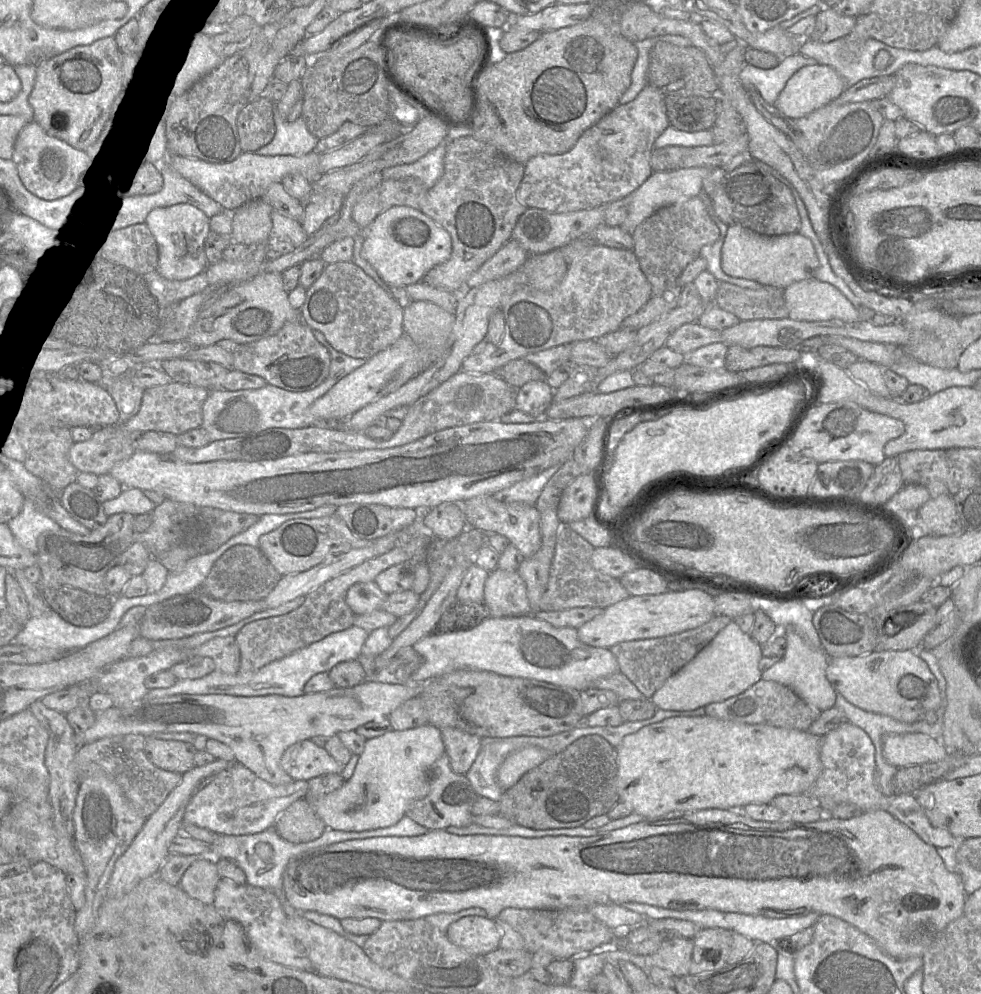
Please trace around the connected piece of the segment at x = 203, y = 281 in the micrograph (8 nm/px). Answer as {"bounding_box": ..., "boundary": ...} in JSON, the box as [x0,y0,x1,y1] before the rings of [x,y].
{"bounding_box":[143,269,209,310],"boundary":[[[155,269],[147,272],[143,278],[149,291],[156,298],[160,310],[203,291],[209,285],[204,271],[184,280],[169,280]]]}

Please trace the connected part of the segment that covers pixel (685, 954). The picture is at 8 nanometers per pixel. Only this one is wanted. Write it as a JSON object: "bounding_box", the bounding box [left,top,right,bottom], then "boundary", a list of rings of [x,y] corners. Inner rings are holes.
{"bounding_box":[647,939,692,977],"boundary":[[[692,939],[667,940],[654,954],[648,956],[647,969],[656,966],[666,970],[673,977],[688,975],[692,952]]]}

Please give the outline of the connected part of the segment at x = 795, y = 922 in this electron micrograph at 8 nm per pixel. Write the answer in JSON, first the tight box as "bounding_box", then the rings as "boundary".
{"bounding_box":[622,902,821,943],"boundary":[[[627,902],[622,904],[624,908],[640,913],[644,916],[644,921],[652,921],[659,919],[675,919],[690,921],[697,925],[700,929],[719,928],[737,932],[754,943],[782,943],[783,940],[791,938],[797,933],[812,927],[821,917],[818,913],[809,913],[798,918],[766,918],[756,915],[748,915],[734,912],[722,912],[714,909],[704,909],[697,911],[678,911],[658,906],[653,906],[638,902]]]}

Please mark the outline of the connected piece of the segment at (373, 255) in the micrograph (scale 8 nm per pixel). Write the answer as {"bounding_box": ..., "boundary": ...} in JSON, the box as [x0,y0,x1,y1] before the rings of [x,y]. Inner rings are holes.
{"bounding_box":[361,206,452,287],"boundary":[[[408,206],[389,208],[361,232],[363,233],[361,256],[370,263],[383,283],[389,287],[405,287],[422,281],[427,271],[447,261],[452,252],[449,232],[420,209]]]}

